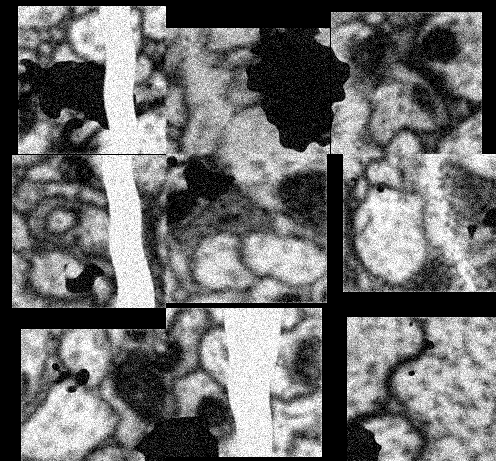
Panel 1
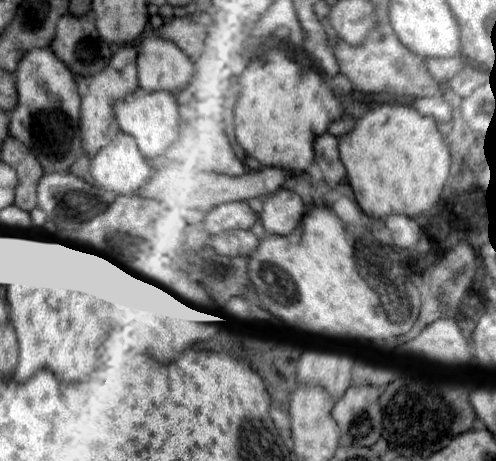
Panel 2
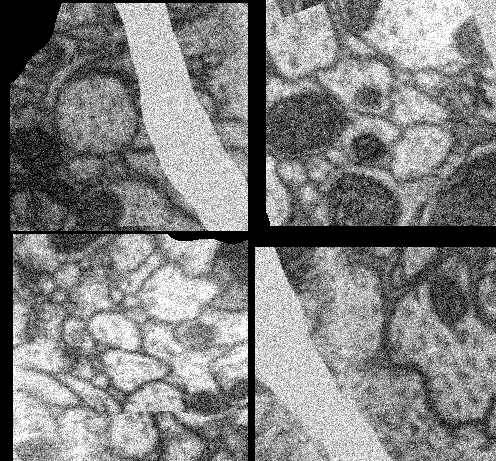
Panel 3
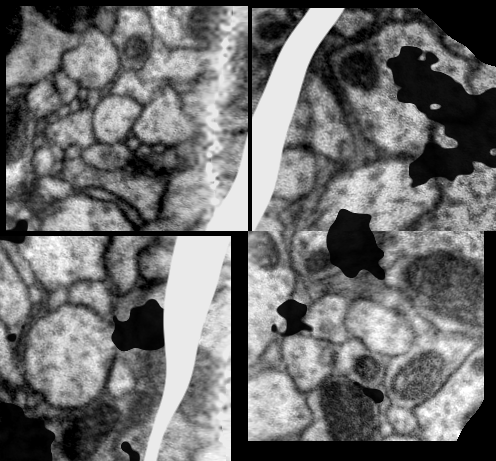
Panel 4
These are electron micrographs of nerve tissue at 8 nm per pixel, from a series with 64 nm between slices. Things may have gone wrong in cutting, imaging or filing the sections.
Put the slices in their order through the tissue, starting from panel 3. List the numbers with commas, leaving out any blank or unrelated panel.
3, 4, 1, 2

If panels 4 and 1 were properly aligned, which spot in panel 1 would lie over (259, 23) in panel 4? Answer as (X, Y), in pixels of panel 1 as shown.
(352, 49)

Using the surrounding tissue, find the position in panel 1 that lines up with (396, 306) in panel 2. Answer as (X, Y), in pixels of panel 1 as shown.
(494, 196)

